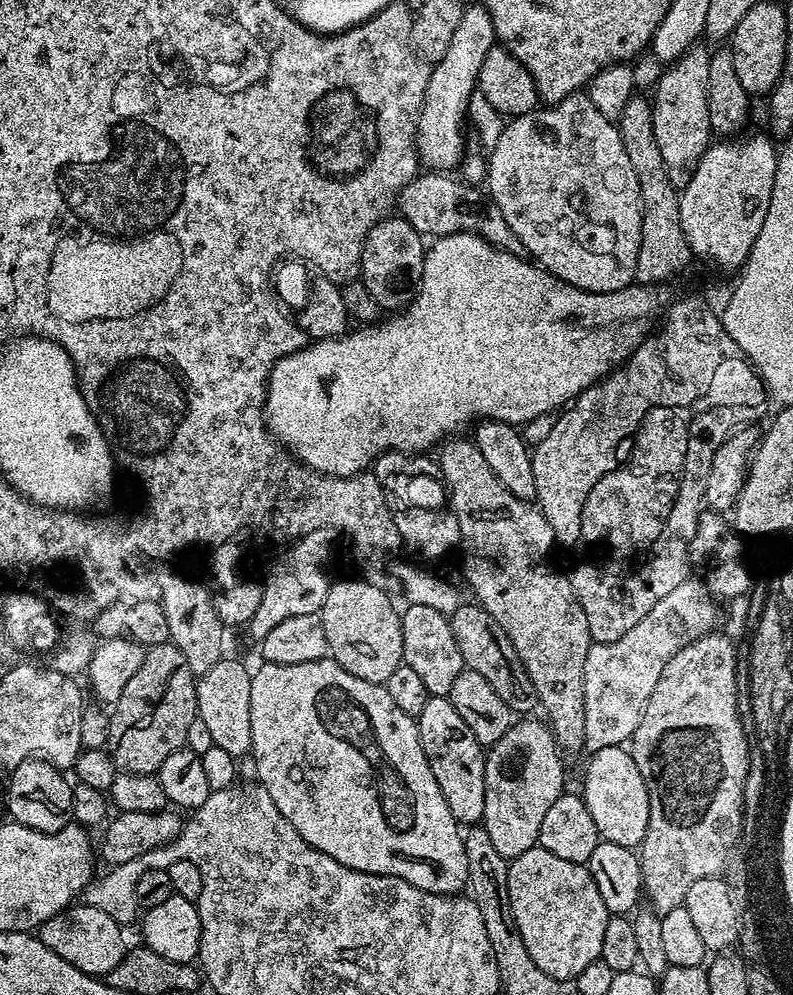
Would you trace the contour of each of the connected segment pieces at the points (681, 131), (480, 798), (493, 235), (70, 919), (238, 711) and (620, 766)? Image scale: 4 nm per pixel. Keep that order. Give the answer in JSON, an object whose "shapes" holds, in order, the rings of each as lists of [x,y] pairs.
{"shapes":[[[[694,46],[679,56],[673,64],[665,67],[651,97],[654,138],[658,141],[662,162],[666,162],[666,174],[670,174],[670,182],[678,190],[684,189],[690,178],[694,178],[694,170],[698,170],[702,154],[706,154],[708,145],[714,140],[710,110],[706,107],[708,57],[709,53],[703,52],[700,46]]],[[[429,696],[415,721],[426,762],[430,762],[430,771],[438,782],[438,790],[442,790],[442,798],[446,798],[446,806],[450,806],[450,814],[454,814],[461,826],[479,825],[486,810],[485,749],[474,738],[470,726],[462,722],[447,696]]],[[[424,172],[403,187],[398,193],[396,204],[398,208],[400,206],[399,211],[403,213],[404,219],[424,236],[448,236],[454,232],[470,231],[484,240],[515,241],[516,235],[507,225],[502,210],[499,210],[497,204],[487,198],[481,189],[478,191],[475,188],[475,185],[459,177],[452,177],[452,174]]],[[[83,902],[63,908],[38,929],[40,940],[47,948],[54,950],[58,958],[66,958],[66,962],[78,966],[78,970],[82,970],[87,976],[97,978],[107,975],[118,962],[122,962],[126,951],[124,932],[122,925],[114,922],[114,918],[106,914],[106,910],[98,910]]],[[[222,658],[199,673],[196,682],[196,715],[206,722],[214,744],[222,746],[226,754],[237,758],[247,757],[252,751],[250,726],[250,686],[252,672],[240,660]]],[[[606,746],[593,751],[588,757],[588,765],[584,768],[584,789],[582,795],[586,802],[586,810],[590,810],[590,818],[594,818],[594,826],[598,826],[601,840],[618,842],[618,846],[639,849],[644,841],[646,826],[650,822],[650,798],[646,790],[646,782],[642,782],[642,774],[638,774],[638,766],[634,762],[631,751],[627,747]]]]}

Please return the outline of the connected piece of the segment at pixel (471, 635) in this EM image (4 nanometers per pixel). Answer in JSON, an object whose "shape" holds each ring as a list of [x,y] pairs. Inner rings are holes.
{"shape":[[[464,602],[460,608],[450,615],[452,629],[454,630],[454,642],[458,642],[458,651],[462,654],[465,668],[474,670],[494,686],[498,698],[510,706],[513,713],[528,714],[533,707],[537,707],[538,701],[534,682],[530,682],[530,674],[522,666],[522,658],[518,658],[518,650],[514,650],[514,642],[497,624],[492,623],[490,614],[479,603],[470,604]]]}

